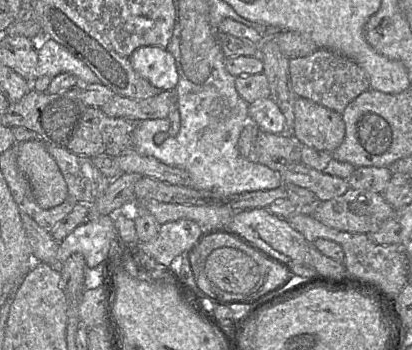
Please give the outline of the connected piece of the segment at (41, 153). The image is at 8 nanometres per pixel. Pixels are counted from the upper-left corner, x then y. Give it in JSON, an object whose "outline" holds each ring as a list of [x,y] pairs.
{"outline":[[[41,140],[16,143],[17,165],[28,180],[36,203],[50,209],[63,203],[68,195],[67,183],[55,159]]]}

